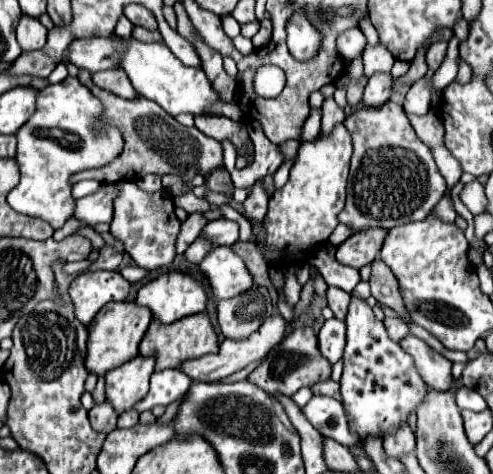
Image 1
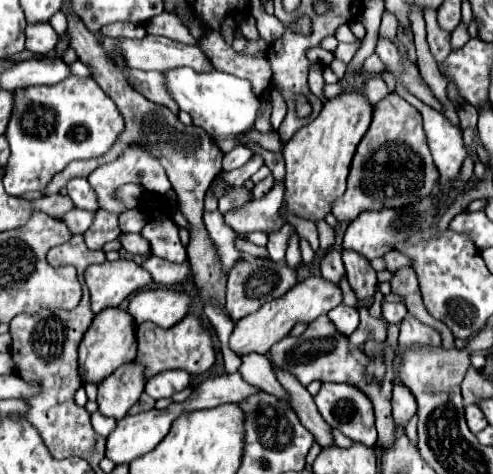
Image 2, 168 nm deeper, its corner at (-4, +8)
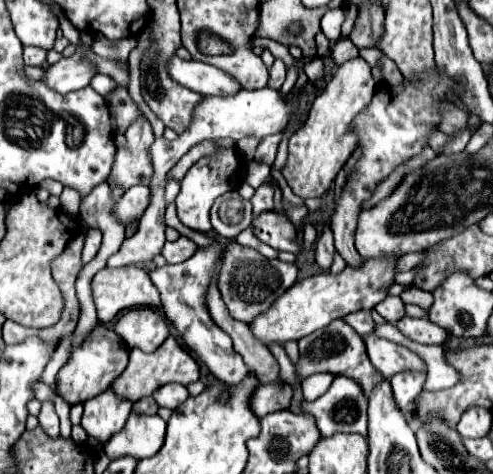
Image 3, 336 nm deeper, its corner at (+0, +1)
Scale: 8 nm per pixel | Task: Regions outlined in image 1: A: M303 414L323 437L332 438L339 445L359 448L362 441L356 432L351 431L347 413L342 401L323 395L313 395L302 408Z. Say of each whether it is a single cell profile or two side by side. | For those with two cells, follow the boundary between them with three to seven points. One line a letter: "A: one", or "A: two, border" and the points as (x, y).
A: one

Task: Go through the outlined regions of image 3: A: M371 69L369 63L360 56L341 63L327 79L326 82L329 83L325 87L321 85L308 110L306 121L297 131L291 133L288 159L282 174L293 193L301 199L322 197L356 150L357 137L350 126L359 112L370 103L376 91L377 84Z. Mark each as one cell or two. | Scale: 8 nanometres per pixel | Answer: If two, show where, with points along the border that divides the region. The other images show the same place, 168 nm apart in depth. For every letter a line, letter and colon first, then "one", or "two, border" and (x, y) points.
A: one

